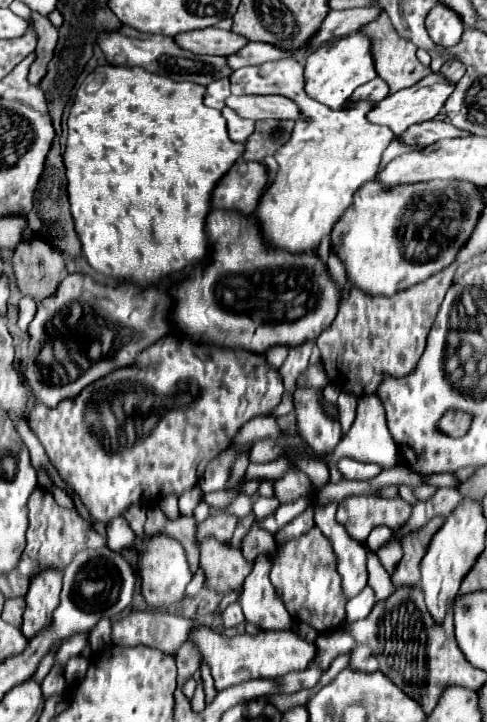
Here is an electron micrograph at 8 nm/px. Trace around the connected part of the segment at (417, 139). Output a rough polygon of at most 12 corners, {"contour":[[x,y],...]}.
{"contour":[[446,121],[416,123],[402,133],[404,145],[426,147],[446,137],[466,137]]}

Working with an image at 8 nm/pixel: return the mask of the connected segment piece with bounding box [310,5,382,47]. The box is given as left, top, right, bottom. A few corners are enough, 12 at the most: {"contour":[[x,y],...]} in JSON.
{"contour":[[380,7],[330,11],[310,47],[360,31]]}

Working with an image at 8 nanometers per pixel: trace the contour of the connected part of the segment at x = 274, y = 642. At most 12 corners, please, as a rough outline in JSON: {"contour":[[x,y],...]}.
{"contour":[[294,631],[190,641],[216,691],[246,679],[304,671],[318,647]]}

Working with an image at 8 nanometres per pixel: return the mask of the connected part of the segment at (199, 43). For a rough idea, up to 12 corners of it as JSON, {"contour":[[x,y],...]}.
{"contour":[[222,29],[184,31],[178,47],[198,55],[232,55],[248,41]]}

